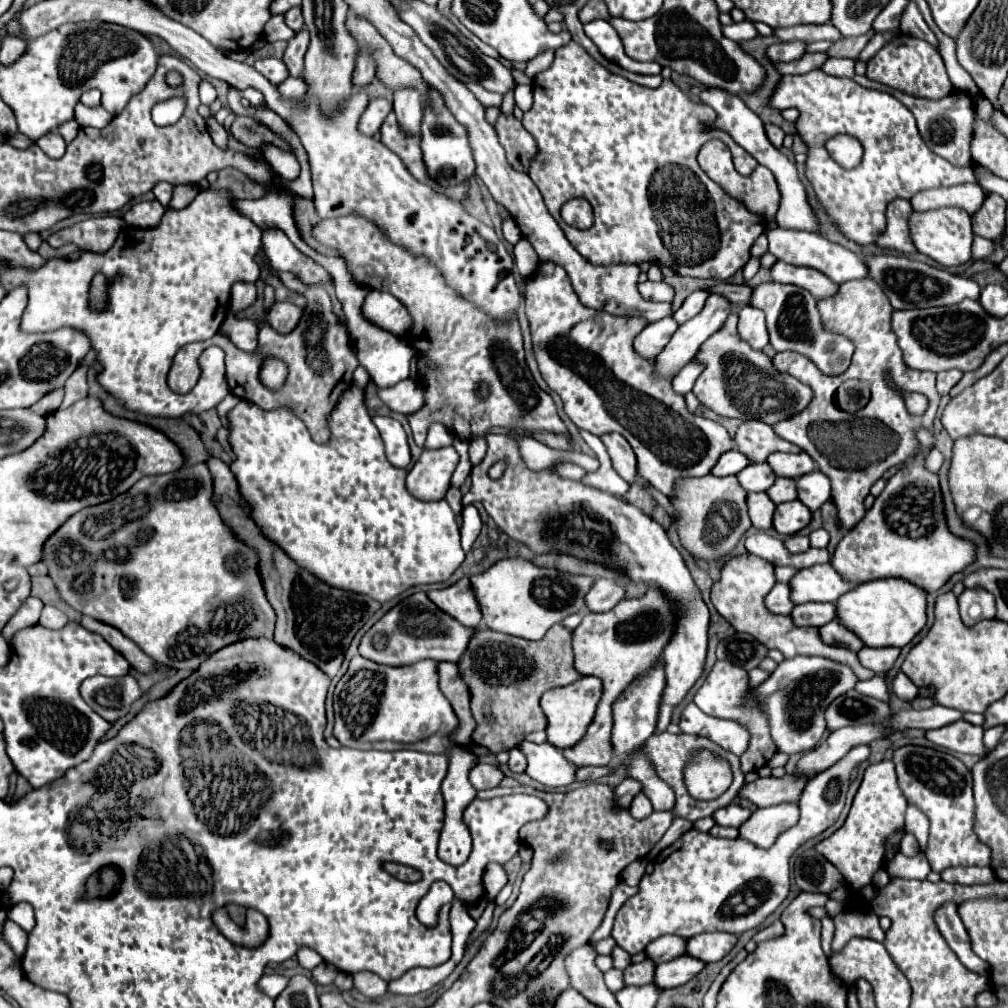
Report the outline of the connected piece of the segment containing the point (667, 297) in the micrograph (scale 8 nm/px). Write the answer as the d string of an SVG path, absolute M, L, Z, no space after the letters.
M644 282L638 284L638 290L642 294L642 298L646 300L654 300L654 302L672 302L674 298L674 288L666 282Z

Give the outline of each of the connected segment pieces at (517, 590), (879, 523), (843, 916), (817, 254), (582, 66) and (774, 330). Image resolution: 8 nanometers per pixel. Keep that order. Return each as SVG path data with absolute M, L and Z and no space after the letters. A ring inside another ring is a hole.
M506 558L486 572L470 578L482 604L482 624L496 632L520 636L526 640L542 640L544 634L566 616L584 612L584 596L596 582L592 576L568 574L556 568L540 568L524 558Z
M918 428L916 438L920 444L918 452L886 482L886 488L862 522L846 532L836 546L832 562L842 576L850 576L850 580L858 580L860 584L898 576L934 592L976 560L976 546L948 530L940 478L924 466L936 442L934 432L930 428Z
M846 910L834 916L836 924L836 934L832 942L832 950L840 950L852 936L866 936L876 942L884 942L884 930L878 924L878 916L868 910L868 912L858 912L858 910Z
M774 228L774 230L768 232L768 240L770 240L770 254L774 254L778 260L794 264L794 266L810 266L814 270L820 270L822 274L826 274L836 284L868 276L862 258L858 258L856 254L846 250L844 246L826 240L824 236L820 236L816 232L800 232L800 230Z
M576 42L558 48L552 66L538 74L532 86L534 104L528 112L524 112L522 124L530 134L534 134L538 148L542 148L542 156L534 160L534 168L530 168L528 176L542 192L546 208L558 220L560 228L566 232L566 238L574 244L574 248L578 248L578 252L582 252L582 256L586 256L586 260L592 264L642 264L656 260L660 266L666 266L680 276L716 280L726 280L744 268L744 264L750 260L754 240L766 228L766 220L752 214L740 200L732 198L720 184L708 178L698 166L696 156L704 142L718 138L730 148L738 174L750 176L758 162L746 150L734 144L728 132L718 128L708 132L702 128L704 122L716 120L716 112L708 104L692 102L690 96L672 80L664 80L660 88L652 90L614 76L594 58L590 58L590 54ZM658 170L662 178L660 206L652 206L648 186L650 178ZM572 198L584 198L592 204L594 224L590 230L568 228L568 224L562 220L560 208Z
M766 282L766 284L760 284L754 288L750 304L754 308L764 310L770 338L772 338L772 342L774 340L778 342L778 338L780 338L780 342L784 340L784 350L798 352L798 354L810 358L826 376L838 376L850 366L850 360L854 354L854 342L842 334L834 334L824 328L816 300L814 300L814 296L810 296L810 292L806 292L798 286L790 286L790 284Z

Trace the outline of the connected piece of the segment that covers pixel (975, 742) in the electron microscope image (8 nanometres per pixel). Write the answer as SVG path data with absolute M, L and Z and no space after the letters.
M958 720L948 726L942 726L938 730L928 730L926 738L932 744L942 746L946 750L984 756L988 752L986 752L986 748L982 748L982 732L984 732L982 726L974 726L966 720Z

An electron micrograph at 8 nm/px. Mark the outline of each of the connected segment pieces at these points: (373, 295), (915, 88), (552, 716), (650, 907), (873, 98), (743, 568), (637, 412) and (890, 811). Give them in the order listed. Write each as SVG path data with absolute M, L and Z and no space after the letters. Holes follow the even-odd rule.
M372 290L364 302L364 316L380 328L404 336L412 326L410 312L392 294Z
M904 33L897 34L890 44L882 46L874 54L874 58L868 60L866 76L870 80L876 80L880 84L892 86L910 96L926 98L926 100L936 100L936 94L942 94L938 98L943 98L954 90L952 82L948 80L944 62L940 58L940 54L936 52L936 48L924 40Z
M584 676L566 688L548 690L540 700L540 706L548 718L548 728L546 728L548 742L554 744L556 748L564 750L564 748L574 746L578 740L582 740L594 718L600 696L602 696L602 680L592 678L592 676Z
M866 746L852 748L840 762L836 762L828 770L820 772L818 776L810 778L810 782L806 784L806 788L800 796L800 820L798 820L798 824L788 828L786 832L782 832L770 848L758 848L752 842L742 840L742 838L734 838L734 840L716 838L716 836L710 836L706 832L698 832L694 828L688 830L686 834L682 834L672 846L668 846L666 850L662 850L658 854L656 864L654 864L654 872L644 874L638 894L628 898L622 904L622 908L618 910L616 920L614 920L614 938L616 938L618 946L622 946L630 954L636 954L636 952L644 950L652 940L656 940L664 934L678 934L684 938L692 938L692 936L702 934L702 932L720 930L720 932L730 932L730 934L740 936L742 932L760 926L788 896L788 890L790 890L790 856L804 842L820 836L826 828L830 828L838 820L838 816L844 808L850 772L854 766L858 766L868 756L870 756L870 748L866 748Z
M812 70L802 76L782 76L772 96L772 106L794 106L800 110L796 130L808 146L806 176L812 182L818 200L838 222L840 230L858 244L872 244L884 232L886 204L890 204L890 200L910 200L916 192L926 188L978 182L970 166L952 166L944 158L930 152L916 128L912 112L902 102L886 92L862 88L850 78L828 76L822 70ZM836 134L854 136L862 144L864 156L856 168L844 170L824 148L826 140Z
M742 554L742 556L732 556L720 572L720 580L714 582L712 586L712 594L710 600L714 604L714 608L718 610L720 616L724 616L734 628L736 632L746 632L750 636L754 636L756 640L762 640L762 644L766 644L768 648L776 648L780 650L786 658L794 658L798 654L806 654L806 656L822 656L822 658L830 658L830 660L838 660L842 664L850 664L856 672L856 676L860 676L860 680L868 680L874 674L870 674L868 670L862 668L862 664L858 662L858 654L852 650L846 650L842 646L828 646L822 642L818 628L814 626L794 626L792 616L782 616L782 614L772 614L766 604L764 598L766 594L772 590L772 586L776 584L776 576L774 576L774 566L764 560L758 558L754 554Z
M544 262L544 266L534 276L528 278L524 298L526 298L526 316L532 332L532 346L540 374L548 384L548 388L562 398L566 416L580 430L588 430L590 434L596 436L602 436L608 430L622 434L630 442L638 458L638 474L646 478L664 496L670 498L674 494L676 482L682 478L696 478L710 474L718 458L724 452L732 450L732 440L726 428L722 428L714 420L690 414L686 410L684 396L672 390L672 380L654 374L654 358L642 358L634 350L632 346L634 338L648 324L644 318L614 316L602 310L586 308L572 290L566 270L554 262ZM552 318L560 318L560 322L554 324Z
M882 760L866 768L864 780L854 796L854 804L850 808L850 814L840 830L836 830L830 838L816 844L816 850L826 856L846 878L852 898L858 898L856 904L850 904L854 908L864 908L858 892L862 886L872 882L872 874L882 866L884 862L884 842L890 832L896 832L904 826L904 812L906 812L906 798L902 790L898 788L894 762Z

